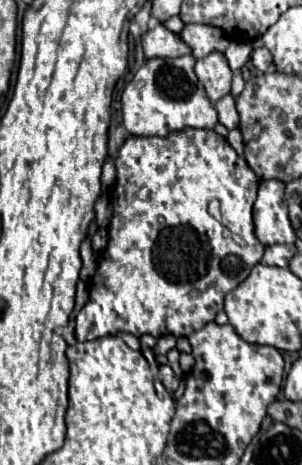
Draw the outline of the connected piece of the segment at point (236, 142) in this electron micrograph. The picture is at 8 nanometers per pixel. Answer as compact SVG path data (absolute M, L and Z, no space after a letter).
M233 129L229 131L228 136L226 137L230 146L237 152L241 157L244 156L244 145L243 138L239 129Z

